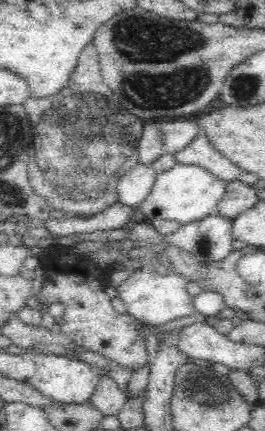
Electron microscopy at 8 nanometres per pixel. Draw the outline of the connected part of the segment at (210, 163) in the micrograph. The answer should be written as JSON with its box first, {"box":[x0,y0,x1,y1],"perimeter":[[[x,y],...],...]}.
{"box":[174,131,243,182],"perimeter":[[[202,131],[198,132],[196,138],[186,148],[176,152],[174,158],[178,163],[201,166],[226,182],[235,181],[243,171],[235,162],[214,149],[210,139],[206,138]]]}

